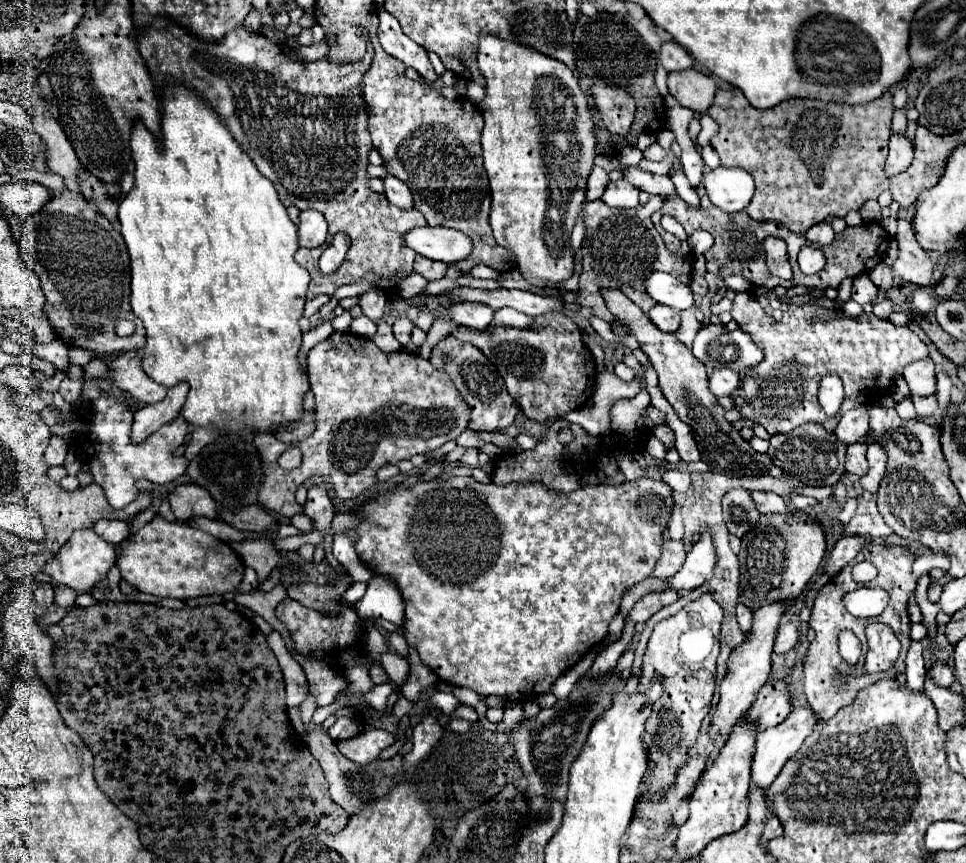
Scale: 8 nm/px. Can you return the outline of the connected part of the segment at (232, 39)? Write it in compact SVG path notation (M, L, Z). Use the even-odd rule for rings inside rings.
M164 17L156 19L146 31L138 35L138 49L154 77L156 95L160 99L166 91L166 85L186 85L186 89L200 93L200 97L208 101L220 115L232 137L254 161L258 171L274 183L284 207L294 205L300 211L314 209L326 217L330 229L324 247L300 249L296 253L296 261L306 267L312 277L306 299L314 299L316 295L332 295L338 287L356 281L368 281L376 289L394 291L392 287L396 287L414 271L412 263L416 251L404 245L404 233L414 227L424 227L424 215L420 215L416 209L400 209L392 205L384 193L372 193L368 189L366 167L372 139L368 133L368 107L362 93L362 77L372 63L368 53L354 63L334 63L328 57L318 61L302 61L292 49L288 51L286 43L272 43L260 33L256 35L244 27L232 29L222 43L204 43L182 29L178 23L172 23ZM338 231L348 233L352 245L340 269L332 275L324 275L318 269L318 257Z

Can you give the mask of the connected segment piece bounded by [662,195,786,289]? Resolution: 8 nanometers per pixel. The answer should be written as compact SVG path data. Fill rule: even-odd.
M678 195L668 197L664 201L662 211L666 215L672 215L678 223L682 223L682 227L686 229L686 233L692 233L696 229L704 229L708 233L712 233L714 237L714 247L710 247L706 251L706 267L710 273L718 275L718 277L728 277L728 275L742 275L744 279L748 279L754 285L764 285L768 289L772 289L772 275L766 269L766 255L764 255L764 239L770 235L780 235L782 239L786 239L782 235L782 225L776 221L756 221L752 217L748 217L746 211L728 215L720 209L716 209L714 205L708 209L702 207L690 207L688 203L684 203Z

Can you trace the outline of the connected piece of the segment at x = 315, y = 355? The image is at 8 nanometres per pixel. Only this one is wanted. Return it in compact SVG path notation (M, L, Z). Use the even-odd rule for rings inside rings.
M334 331L326 341L316 343L308 351L306 365L308 365L310 389L316 397L316 425L318 427L308 439L294 443L304 453L302 465L292 471L282 469L278 465L278 457L284 453L288 443L278 441L270 433L254 435L254 445L264 465L264 481L258 493L258 505L282 517L290 519L294 515L302 515L302 507L296 503L294 493L304 481L308 481L314 475L328 479L338 499L356 499L374 487L376 471L380 467L396 465L398 461L410 459L412 455L438 449L446 441L454 441L468 427L470 409L466 401L462 399L460 391L454 387L446 371L436 369L428 359L422 359L420 355L414 355L408 351L396 351L386 355L370 339L356 337L354 333Z

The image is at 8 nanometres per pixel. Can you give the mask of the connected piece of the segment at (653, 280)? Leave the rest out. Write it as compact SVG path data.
M652 273L646 281L646 291L648 295L660 303L660 305L668 305L676 311L684 311L690 309L696 303L696 297L692 293L690 287L686 287L682 281L678 281L676 277L668 275L668 273Z

